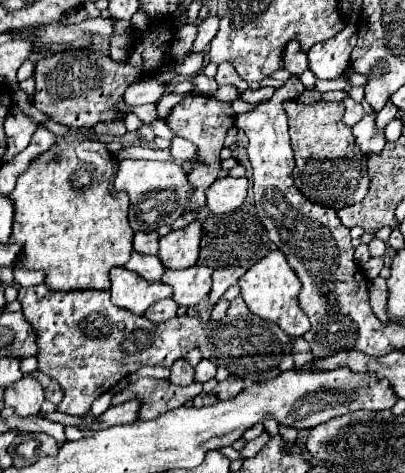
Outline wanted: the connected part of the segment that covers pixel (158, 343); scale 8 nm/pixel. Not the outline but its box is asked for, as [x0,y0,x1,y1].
[19,285,291,415]

